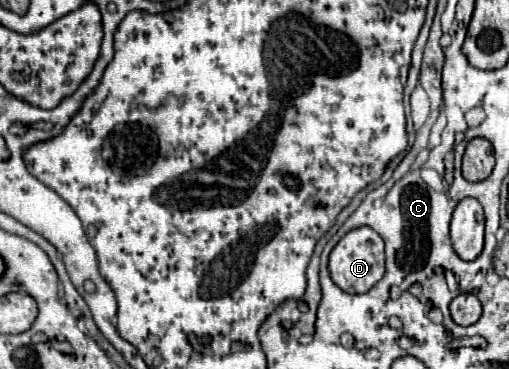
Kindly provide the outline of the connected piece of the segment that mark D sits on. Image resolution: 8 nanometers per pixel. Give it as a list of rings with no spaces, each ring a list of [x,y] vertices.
[[[368,226],[350,230],[330,252],[330,276],[348,294],[368,292],[384,276],[384,240]]]

